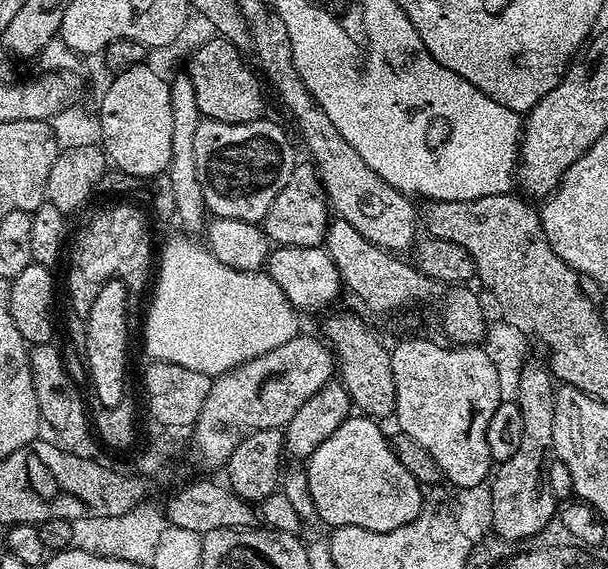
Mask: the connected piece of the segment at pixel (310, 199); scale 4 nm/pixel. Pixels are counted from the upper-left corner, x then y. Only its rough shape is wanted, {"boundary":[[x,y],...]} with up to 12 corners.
{"boundary":[[298,162],[263,220],[270,244],[319,247],[331,208],[312,162]]}

